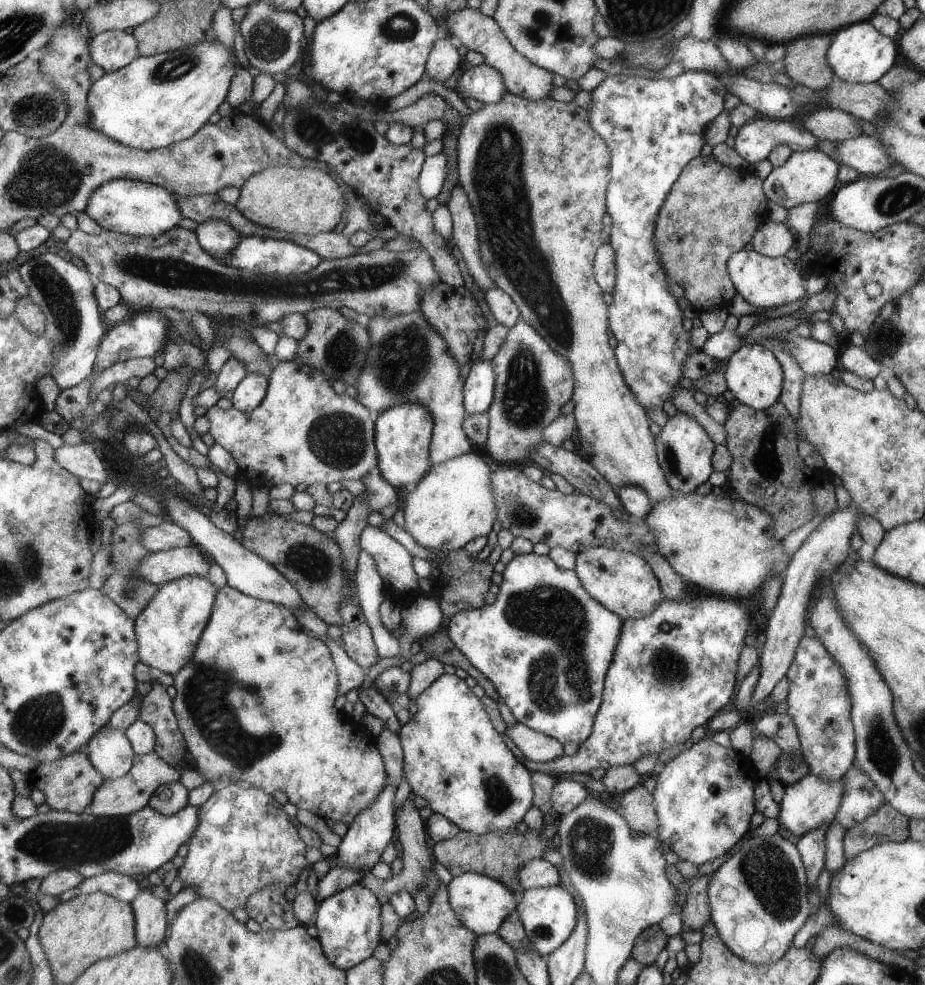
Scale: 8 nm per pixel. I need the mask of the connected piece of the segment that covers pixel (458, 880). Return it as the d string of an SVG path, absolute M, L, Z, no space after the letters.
M464 872L453 875L445 885L455 914L462 921L462 925L477 936L497 932L507 913L517 906L518 897L511 889L503 886L498 880L482 874Z

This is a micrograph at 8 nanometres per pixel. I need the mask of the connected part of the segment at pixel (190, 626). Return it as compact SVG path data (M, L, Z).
M186 575L160 585L151 600L145 605L145 608L135 616L135 634L138 635L139 660L152 669L157 669L159 673L164 672L171 676L177 673L183 665L187 665L192 660L202 630L209 622L215 597L213 584L203 580L203 577Z

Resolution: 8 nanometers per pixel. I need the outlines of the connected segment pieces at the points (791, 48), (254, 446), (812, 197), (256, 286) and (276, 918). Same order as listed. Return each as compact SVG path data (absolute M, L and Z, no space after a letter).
M817 33L794 38L785 44L783 68L794 84L814 91L830 84L833 71L827 64L826 52L831 39L830 33Z
M278 361L273 365L269 378L269 390L266 396L263 397L262 402L257 405L251 412L239 412L237 409L230 407L227 410L219 409L216 405L206 408L204 415L209 421L208 432L212 436L215 443L222 446L238 465L238 475L234 479L239 479L243 483L247 482L249 489L255 486L275 486L275 484L287 482L295 487L300 482L310 485L313 482L329 484L329 482L340 482L340 480L361 480L365 473L369 473L375 469L378 464L378 451L375 450L374 445L374 420L376 419L377 412L371 412L364 407L358 399L351 398L345 393L338 393L333 390L330 385L329 378L321 369L316 369L312 366L302 365L295 361Z
M819 149L793 151L779 167L771 169L763 181L763 192L768 200L789 210L804 202L825 202L825 196L833 192L837 176L837 164Z
M178 225L154 237L126 235L107 229L101 234L90 235L77 228L71 232L71 236L64 244L74 259L81 263L95 280L114 286L122 294L122 302L136 311L160 310L165 307L178 311L195 310L209 318L211 315L237 317L248 325L265 325L269 321L278 321L289 313L305 315L307 311L317 307L329 307L333 310L349 307L361 314L363 319L372 317L377 311L382 310L391 314L407 314L419 309L422 292L439 281L430 255L421 248L408 251L386 251L381 248L340 259L322 259L307 273L277 276L249 273L218 263L202 249L194 231L183 229Z
M273 885L253 894L244 910L249 918L259 924L261 931L284 931L298 925L293 906L285 901L281 891Z

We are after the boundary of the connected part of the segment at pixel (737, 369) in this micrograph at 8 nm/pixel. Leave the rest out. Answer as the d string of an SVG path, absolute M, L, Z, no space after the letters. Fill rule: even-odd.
M744 344L731 353L724 364L726 388L742 405L760 411L773 405L782 392L782 365L765 344Z

